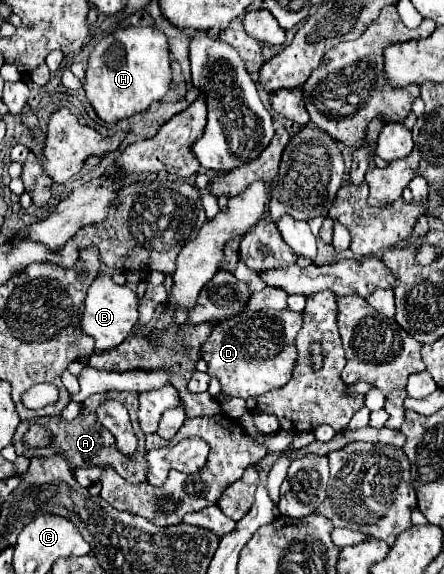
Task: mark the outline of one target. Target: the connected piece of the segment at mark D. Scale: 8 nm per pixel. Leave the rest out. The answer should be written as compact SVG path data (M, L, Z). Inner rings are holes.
M260 310L242 312L212 328L210 338L202 344L202 358L208 364L208 374L216 376L222 390L232 398L248 398L270 392L284 386L292 378L294 362L298 358L294 340L302 328L304 314L284 310Z

